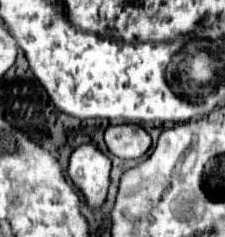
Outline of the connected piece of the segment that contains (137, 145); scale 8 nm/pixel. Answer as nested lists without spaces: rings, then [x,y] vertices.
[[[110,125],[104,133],[106,147],[120,159],[140,159],[150,147],[150,135],[142,125]]]

